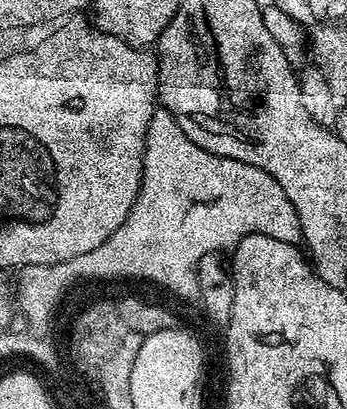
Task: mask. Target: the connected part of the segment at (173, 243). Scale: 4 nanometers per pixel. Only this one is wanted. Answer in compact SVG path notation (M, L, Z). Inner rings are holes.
M165 108L155 109L148 124L150 134L150 158L148 160L148 184L142 186L144 200L140 200L136 216L132 216L130 229L116 235L108 248L87 258L77 258L78 268L96 268L98 274L158 274L162 282L174 282L174 290L182 290L184 282L190 282L190 266L198 263L205 250L214 250L218 244L224 251L233 251L240 240L249 234L272 236L284 240L284 244L298 246L302 242L300 216L292 208L292 200L284 196L284 188L268 172L240 160L216 156L202 150L180 128L178 121Z

